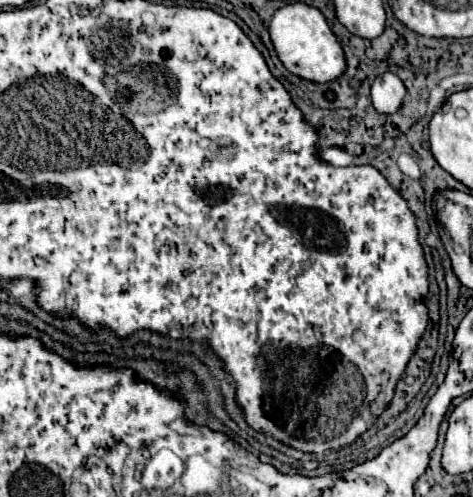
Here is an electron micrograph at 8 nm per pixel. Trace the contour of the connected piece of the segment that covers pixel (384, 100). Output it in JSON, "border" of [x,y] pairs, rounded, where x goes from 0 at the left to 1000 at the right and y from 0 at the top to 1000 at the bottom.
{"border":[[[833,147],[799,151],[786,167],[786,207],[799,227],[829,231],[850,215],[850,199],[858,191],[858,175]]]}

